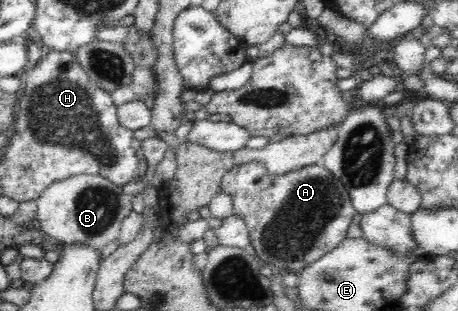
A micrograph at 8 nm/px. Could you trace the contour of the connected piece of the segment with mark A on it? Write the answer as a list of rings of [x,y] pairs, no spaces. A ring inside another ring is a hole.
[[[249,162],[249,164],[243,164],[242,166],[234,166],[232,170],[227,172],[227,175],[221,182],[221,191],[231,195],[234,214],[240,216],[246,224],[247,230],[249,230],[250,243],[256,253],[256,258],[261,264],[270,266],[273,271],[276,272],[300,272],[304,268],[307,268],[310,264],[313,264],[319,258],[325,256],[325,254],[331,253],[343,240],[347,239],[348,228],[352,223],[353,216],[355,216],[355,207],[351,202],[351,195],[349,195],[348,189],[343,185],[343,182],[336,178],[323,164],[313,164],[299,170],[287,172],[285,176],[272,176],[267,168],[259,162]]]

